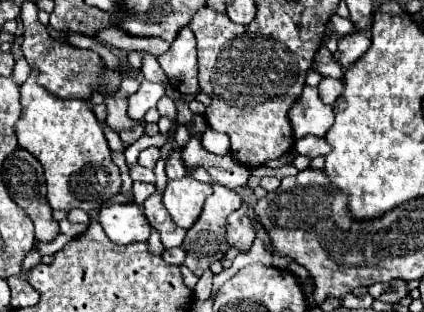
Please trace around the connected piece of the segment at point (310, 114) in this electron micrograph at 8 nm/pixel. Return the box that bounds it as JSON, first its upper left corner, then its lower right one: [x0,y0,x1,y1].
[288,85,334,139]

